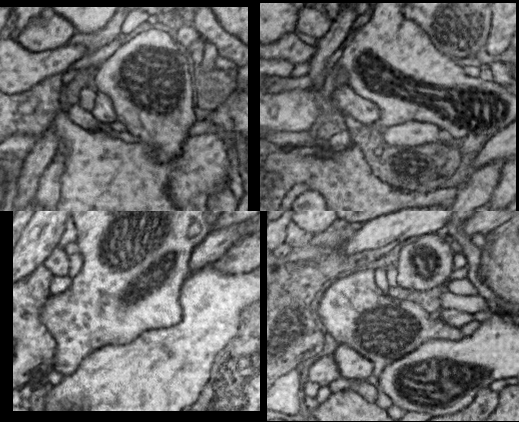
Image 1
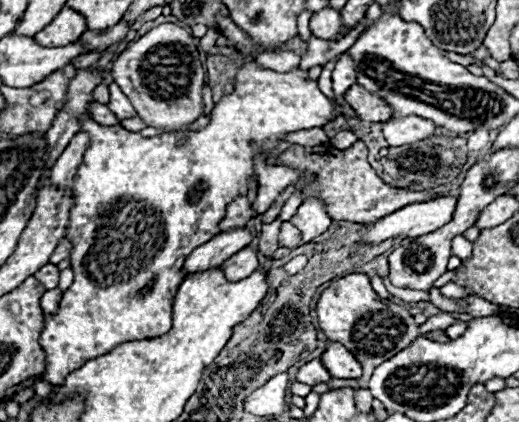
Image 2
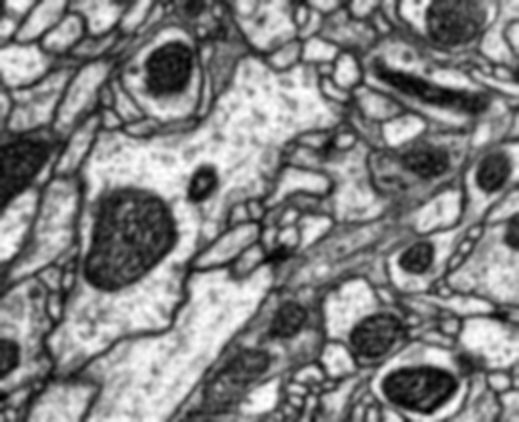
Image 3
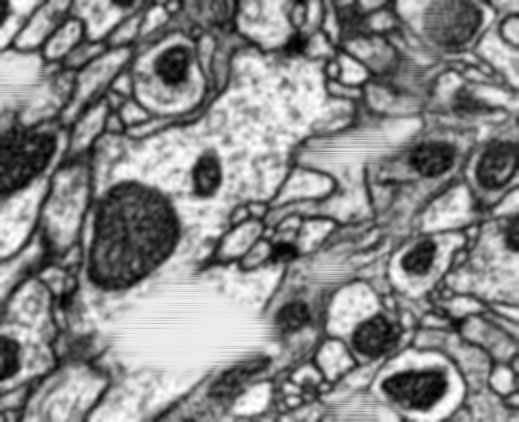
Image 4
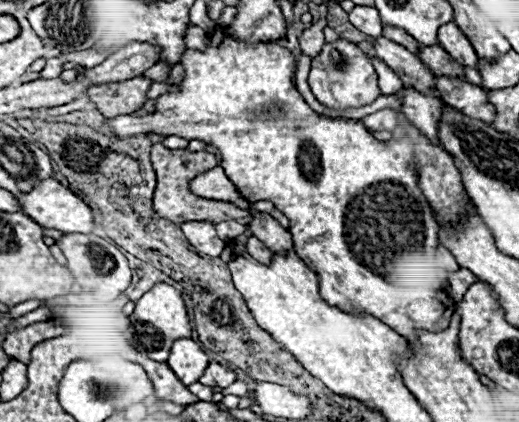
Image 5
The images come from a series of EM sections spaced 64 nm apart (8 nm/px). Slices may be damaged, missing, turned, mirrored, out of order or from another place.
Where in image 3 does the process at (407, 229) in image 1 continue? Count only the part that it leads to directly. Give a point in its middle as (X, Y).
(445, 210)

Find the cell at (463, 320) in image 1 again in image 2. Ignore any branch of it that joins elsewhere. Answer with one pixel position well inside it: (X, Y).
(435, 324)

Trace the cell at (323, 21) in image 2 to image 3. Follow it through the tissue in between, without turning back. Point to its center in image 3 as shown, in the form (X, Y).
(355, 36)

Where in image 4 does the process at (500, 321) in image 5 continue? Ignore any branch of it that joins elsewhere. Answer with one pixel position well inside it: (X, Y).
(21, 348)

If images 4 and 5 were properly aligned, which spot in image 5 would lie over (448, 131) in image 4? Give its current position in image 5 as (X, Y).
(70, 131)

